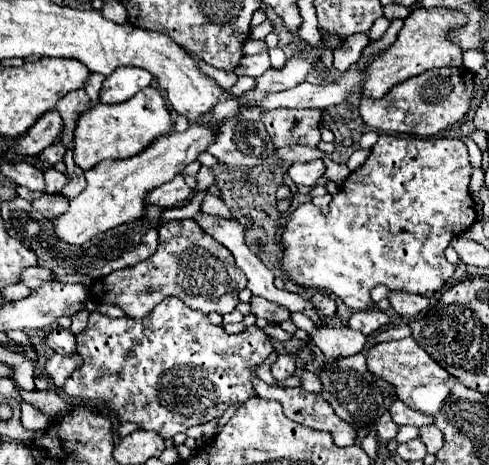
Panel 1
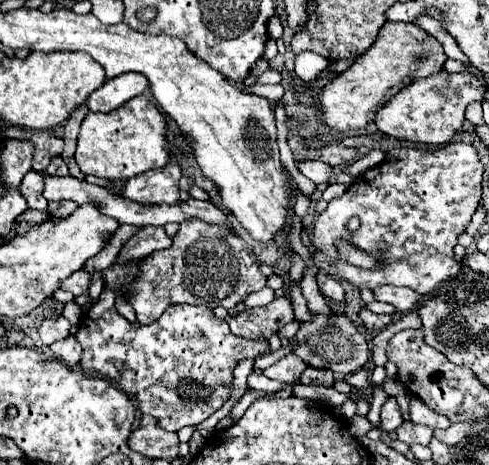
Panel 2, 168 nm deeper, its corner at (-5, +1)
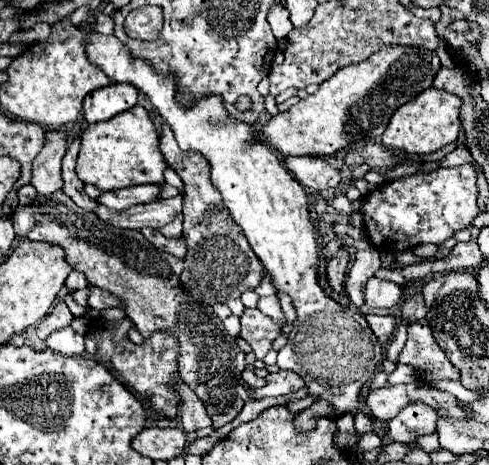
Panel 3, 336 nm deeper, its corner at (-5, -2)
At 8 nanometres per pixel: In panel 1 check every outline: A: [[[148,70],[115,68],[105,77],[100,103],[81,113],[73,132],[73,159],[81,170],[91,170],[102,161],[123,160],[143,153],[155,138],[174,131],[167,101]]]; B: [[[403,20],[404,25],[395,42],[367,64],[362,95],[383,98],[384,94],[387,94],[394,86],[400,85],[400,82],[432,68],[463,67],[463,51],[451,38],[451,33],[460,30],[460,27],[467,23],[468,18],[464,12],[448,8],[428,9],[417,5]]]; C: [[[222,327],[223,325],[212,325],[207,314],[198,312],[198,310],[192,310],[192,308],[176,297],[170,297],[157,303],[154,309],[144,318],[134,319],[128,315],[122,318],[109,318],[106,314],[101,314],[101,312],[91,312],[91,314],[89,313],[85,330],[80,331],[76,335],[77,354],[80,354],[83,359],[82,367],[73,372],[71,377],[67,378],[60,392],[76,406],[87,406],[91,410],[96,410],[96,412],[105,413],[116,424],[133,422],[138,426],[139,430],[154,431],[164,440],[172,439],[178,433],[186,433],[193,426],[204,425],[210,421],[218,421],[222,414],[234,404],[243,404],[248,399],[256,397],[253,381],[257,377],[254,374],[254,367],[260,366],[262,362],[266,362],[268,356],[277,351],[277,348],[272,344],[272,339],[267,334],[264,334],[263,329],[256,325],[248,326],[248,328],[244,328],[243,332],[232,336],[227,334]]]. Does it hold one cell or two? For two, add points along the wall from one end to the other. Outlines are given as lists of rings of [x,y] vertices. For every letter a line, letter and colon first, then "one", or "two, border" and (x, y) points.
A: two, border (154, 84), (143, 87), (126, 101), (100, 103)
B: one
C: one

